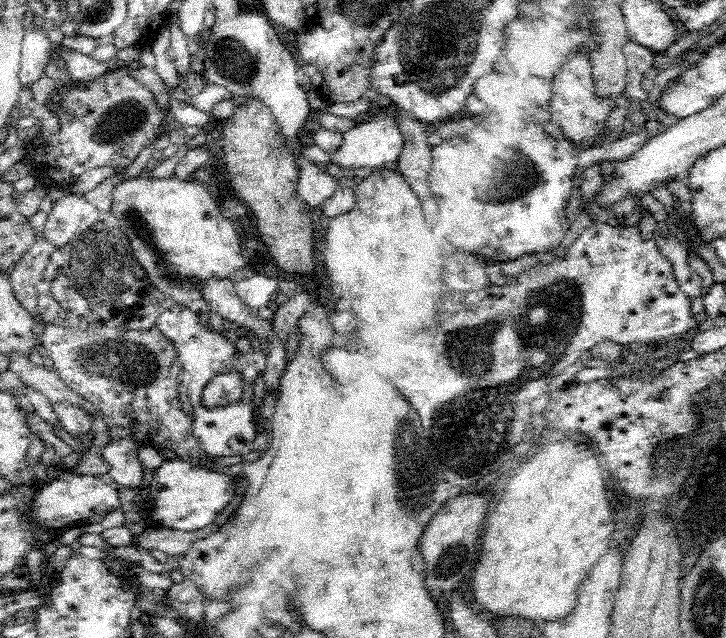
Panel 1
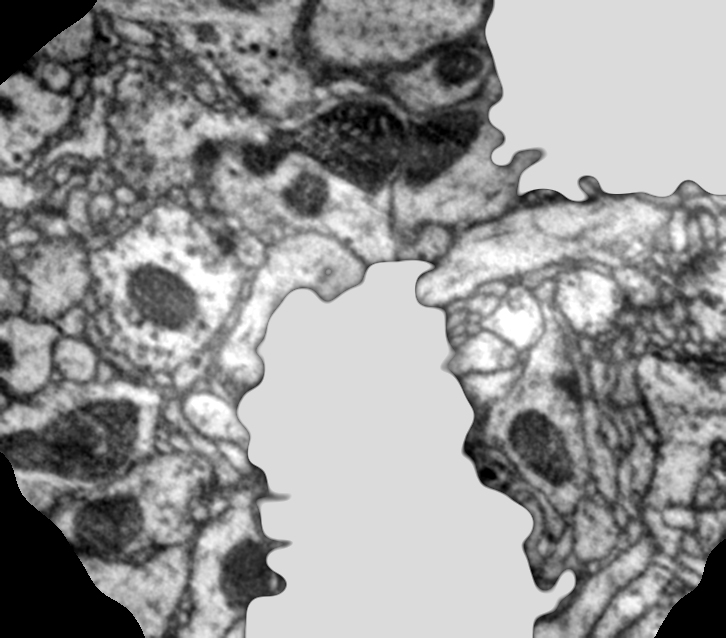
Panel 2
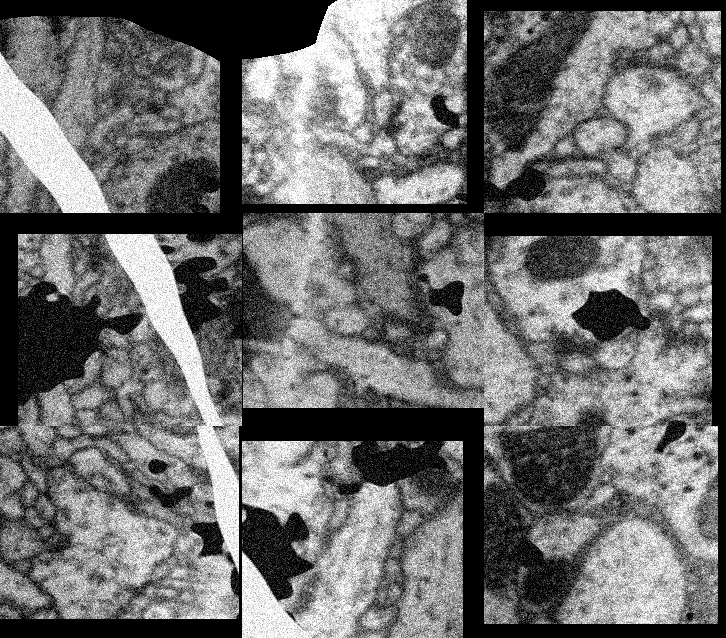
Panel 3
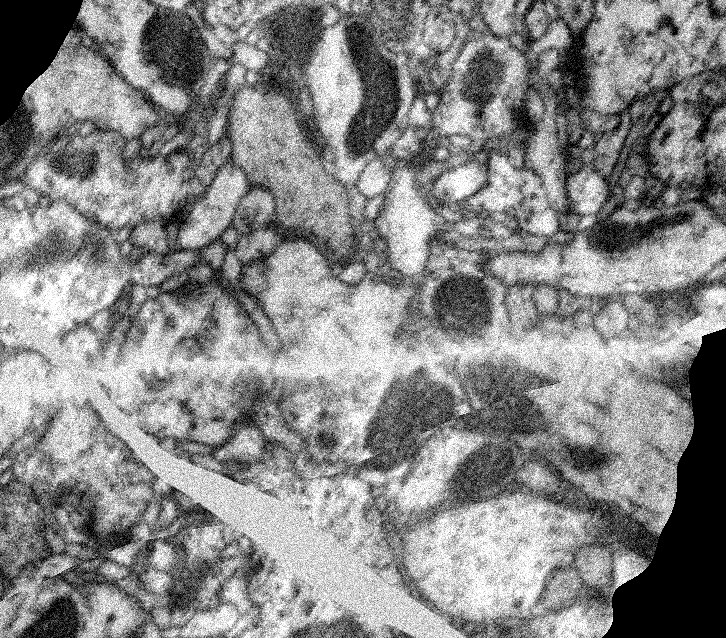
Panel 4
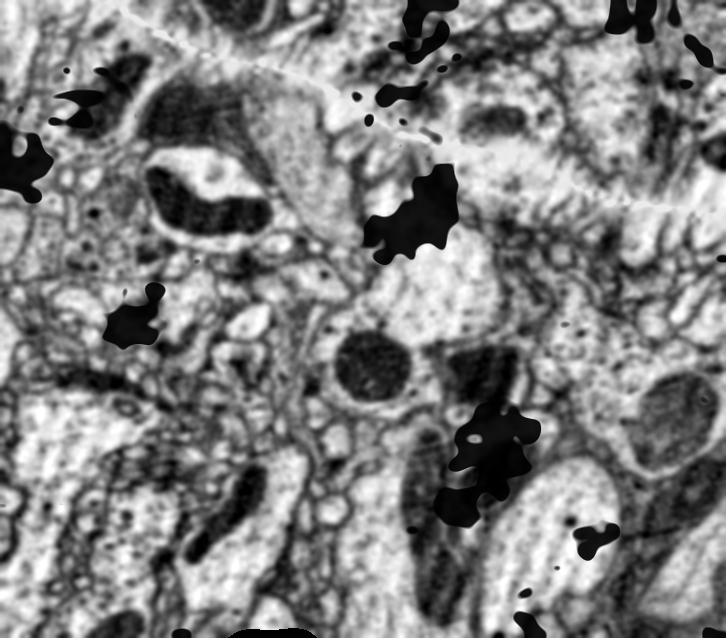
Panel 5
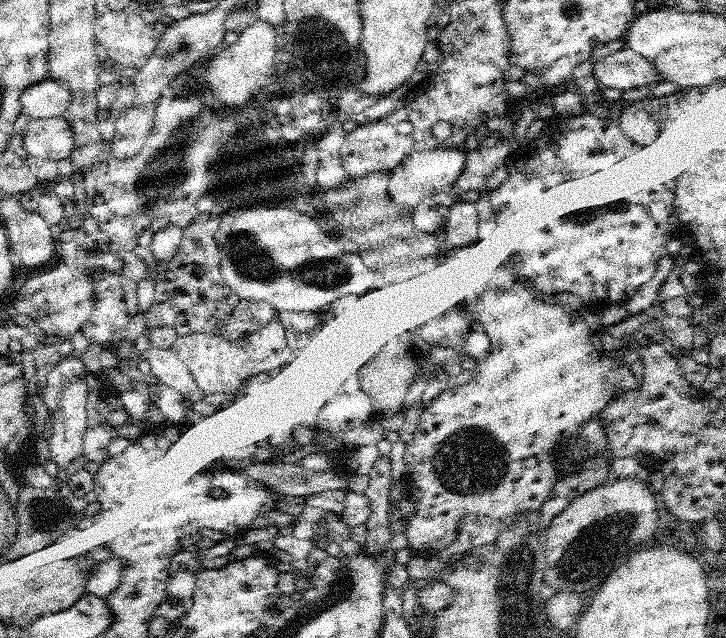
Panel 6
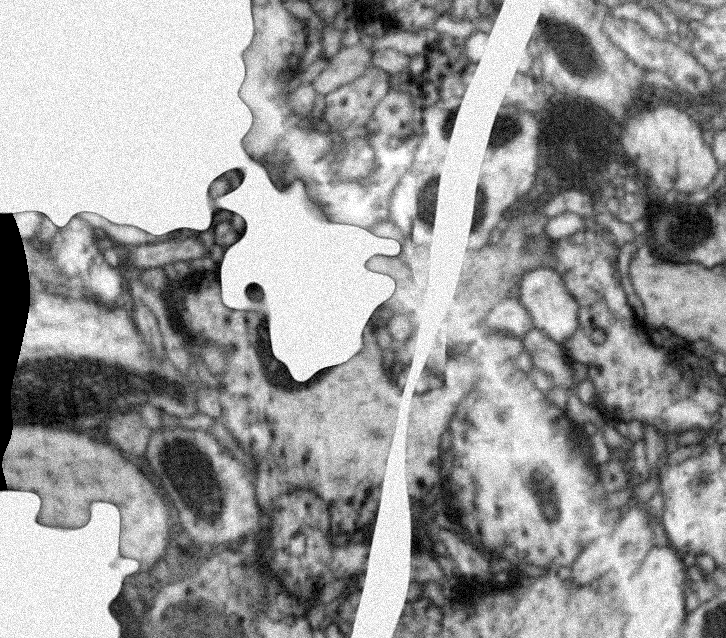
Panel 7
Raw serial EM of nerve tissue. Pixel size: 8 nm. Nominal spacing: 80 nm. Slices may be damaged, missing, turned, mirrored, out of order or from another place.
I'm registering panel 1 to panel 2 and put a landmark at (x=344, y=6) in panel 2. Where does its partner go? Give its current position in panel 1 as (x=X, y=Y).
(x=578, y=512)

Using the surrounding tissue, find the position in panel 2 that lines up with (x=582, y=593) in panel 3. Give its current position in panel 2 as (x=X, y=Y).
(x=428, y=32)

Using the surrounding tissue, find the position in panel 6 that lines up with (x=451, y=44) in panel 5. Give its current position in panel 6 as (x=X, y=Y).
(x=540, y=103)

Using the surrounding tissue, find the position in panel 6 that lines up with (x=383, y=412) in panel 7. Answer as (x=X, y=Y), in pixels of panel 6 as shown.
(x=518, y=367)

